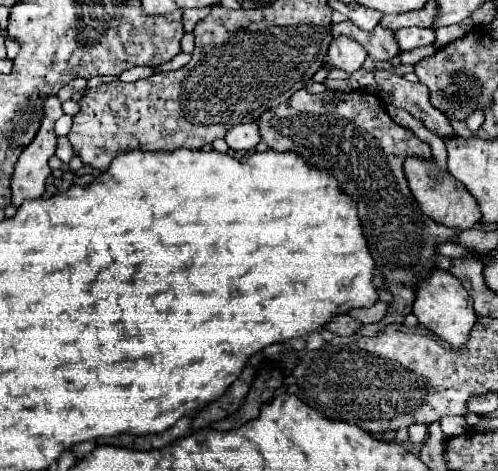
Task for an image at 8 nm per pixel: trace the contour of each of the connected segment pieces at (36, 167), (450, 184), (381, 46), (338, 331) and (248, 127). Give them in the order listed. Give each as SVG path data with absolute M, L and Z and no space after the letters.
M51 97L49 101L45 101L45 117L41 121L41 129L33 139L33 143L21 153L19 161L15 163L11 191L13 191L13 205L17 209L21 207L23 201L37 199L45 191L45 179L51 175L47 161L55 153L55 145L57 145L53 123L61 115L63 115L63 109L57 97Z
M409 157L409 161L405 161L405 177L409 181L411 193L419 203L419 209L423 209L433 221L461 231L471 229L481 221L481 211L475 197L457 179L453 179L451 173L441 171L435 161L421 161Z
M345 21L345 23L333 25L331 33L333 33L333 37L347 35L347 37L359 41L365 47L367 55L375 61L387 61L401 53L393 31L387 27L381 27L381 25L377 25L373 31L363 31L357 25L353 25L351 21Z
M337 315L337 317L327 325L327 329L329 329L331 333L335 333L335 335L353 335L353 333L357 333L357 331L361 329L361 325L363 325L363 323L359 323L357 319L353 319L353 317L349 317L349 315Z
M255 121L245 123L245 125L237 125L225 135L225 141L233 151L253 151L257 147L257 143L261 141L259 127Z

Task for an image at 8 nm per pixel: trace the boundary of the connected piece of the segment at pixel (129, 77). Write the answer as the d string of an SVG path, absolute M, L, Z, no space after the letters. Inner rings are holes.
M134 67L132 69L124 71L119 76L119 80L123 82L135 82L140 79L146 79L155 73L157 73L157 71L152 67Z

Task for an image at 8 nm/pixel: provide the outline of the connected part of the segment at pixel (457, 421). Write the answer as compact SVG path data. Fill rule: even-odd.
M443 417L441 419L441 429L447 437L455 437L467 431L467 423L465 417Z

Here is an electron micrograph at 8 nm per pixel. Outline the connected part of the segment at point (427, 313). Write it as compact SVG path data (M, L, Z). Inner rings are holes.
M433 269L433 273L419 285L417 297L413 303L413 315L419 319L423 327L427 327L439 339L449 343L455 351L467 343L469 331L477 323L477 315L473 311L473 301L469 293L465 291L465 287L459 283L457 277L441 269Z

